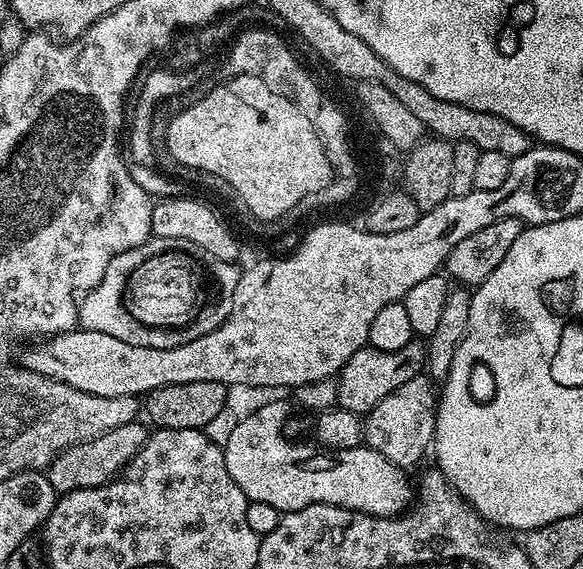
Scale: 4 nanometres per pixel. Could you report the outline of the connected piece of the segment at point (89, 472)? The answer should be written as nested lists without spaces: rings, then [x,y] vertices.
[[[140,420],[123,423],[123,427],[115,427],[95,439],[81,441],[77,445],[64,449],[49,464],[47,470],[47,476],[53,490],[60,495],[86,489],[87,487],[99,487],[113,480],[125,468],[125,464],[128,461],[135,459],[135,455],[141,450],[146,439],[148,439],[150,430],[144,424],[141,426],[141,424]]]

